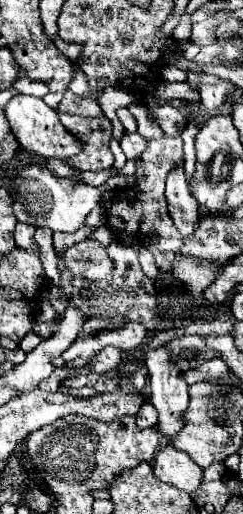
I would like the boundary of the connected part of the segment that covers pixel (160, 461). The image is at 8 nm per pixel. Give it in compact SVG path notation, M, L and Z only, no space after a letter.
M161 446L153 458L153 470L155 476L161 482L175 484L183 492L191 494L201 484L201 468L189 458L189 454L173 448L173 446Z

